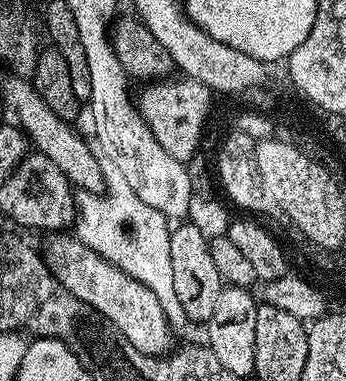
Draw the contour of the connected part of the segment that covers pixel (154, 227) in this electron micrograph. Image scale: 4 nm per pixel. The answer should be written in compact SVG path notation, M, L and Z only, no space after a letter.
M111 167L106 170L105 192L102 195L84 192L78 198L77 220L73 226L73 233L89 248L97 251L97 255L111 261L121 271L149 287L149 291L157 295L172 326L179 327L179 324L187 321L173 287L173 259L169 255L169 219L161 211L143 203L133 193L129 184L125 183L117 169Z

